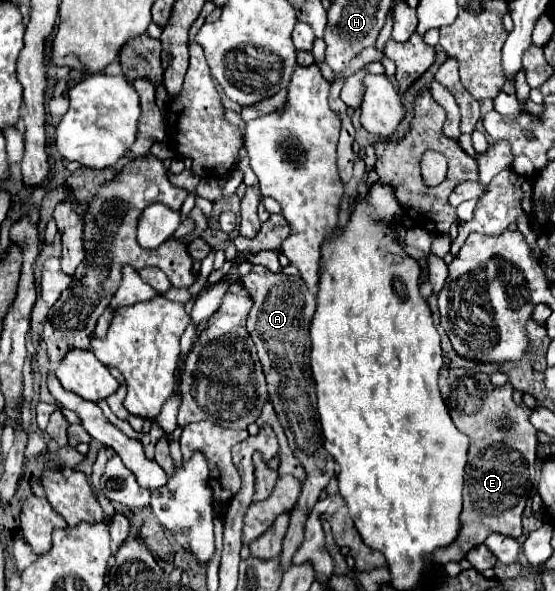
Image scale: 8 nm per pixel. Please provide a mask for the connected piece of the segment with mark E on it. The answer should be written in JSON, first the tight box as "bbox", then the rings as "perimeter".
{"bbox":[428,355,536,565],"perimeter":[[[444,355],[444,375],[440,377],[440,393],[442,399],[446,401],[446,407],[450,411],[450,417],[458,431],[470,437],[470,447],[468,447],[468,465],[466,465],[466,483],[464,483],[464,509],[460,515],[460,533],[458,537],[446,545],[434,551],[428,559],[436,565],[446,565],[450,561],[462,561],[470,549],[480,545],[490,533],[502,533],[508,537],[518,539],[522,535],[522,511],[526,507],[526,499],[532,491],[532,477],[536,475],[536,429],[528,421],[530,409],[520,407],[512,401],[512,385],[504,387],[492,387],[490,377],[482,371],[480,365],[466,361],[460,367],[454,367],[446,355]]]}

